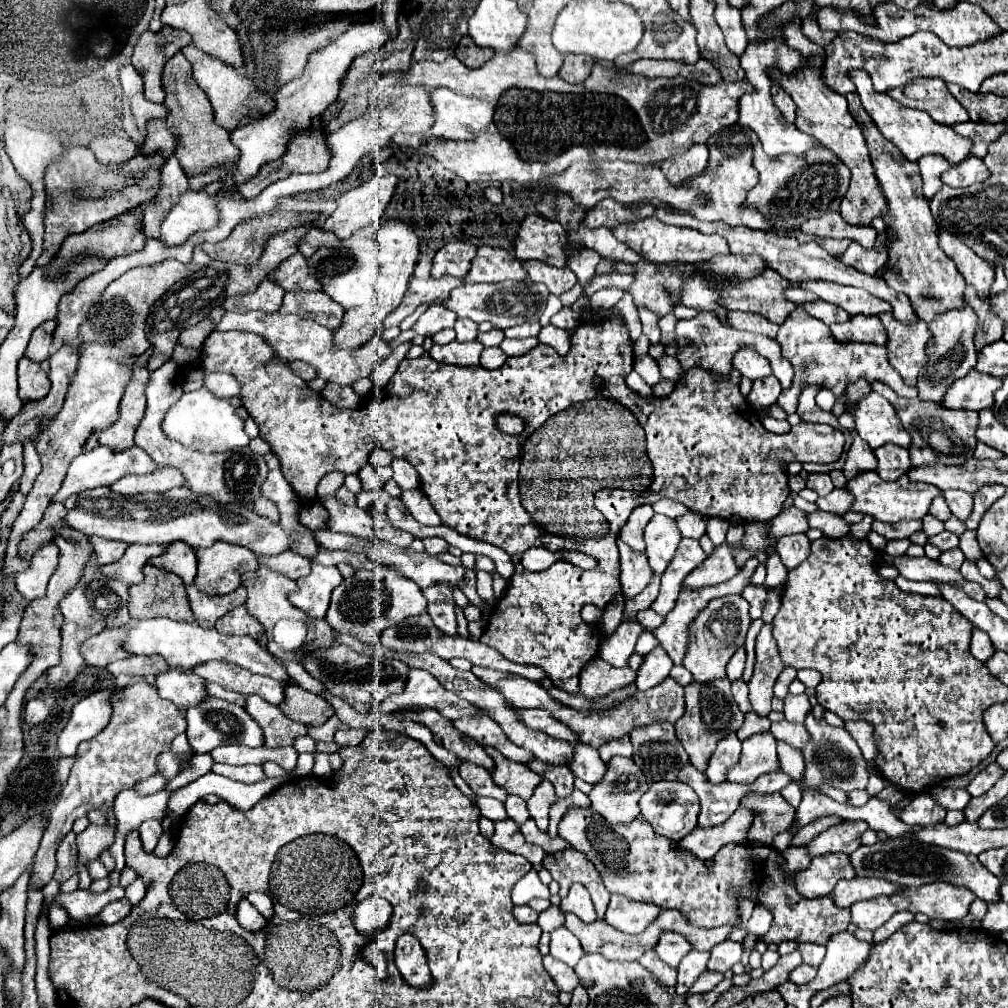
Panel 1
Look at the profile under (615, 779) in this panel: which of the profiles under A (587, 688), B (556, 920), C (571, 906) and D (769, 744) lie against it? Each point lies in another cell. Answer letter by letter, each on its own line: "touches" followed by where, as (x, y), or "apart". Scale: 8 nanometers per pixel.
A: apart
B: apart
C: apart
D: apart

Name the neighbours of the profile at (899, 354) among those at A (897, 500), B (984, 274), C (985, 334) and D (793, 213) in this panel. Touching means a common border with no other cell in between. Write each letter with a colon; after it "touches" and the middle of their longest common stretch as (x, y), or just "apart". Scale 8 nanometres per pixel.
A: apart
B: apart
C: apart
D: apart

